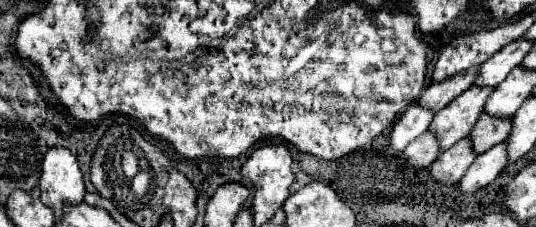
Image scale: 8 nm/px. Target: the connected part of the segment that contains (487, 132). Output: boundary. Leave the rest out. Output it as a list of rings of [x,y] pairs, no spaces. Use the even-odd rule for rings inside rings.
[[[482,114],[468,134],[472,142],[472,152],[482,154],[490,150],[492,146],[506,140],[508,132],[510,132],[510,118],[506,118],[506,122],[498,122],[498,118],[486,118],[486,114]]]

